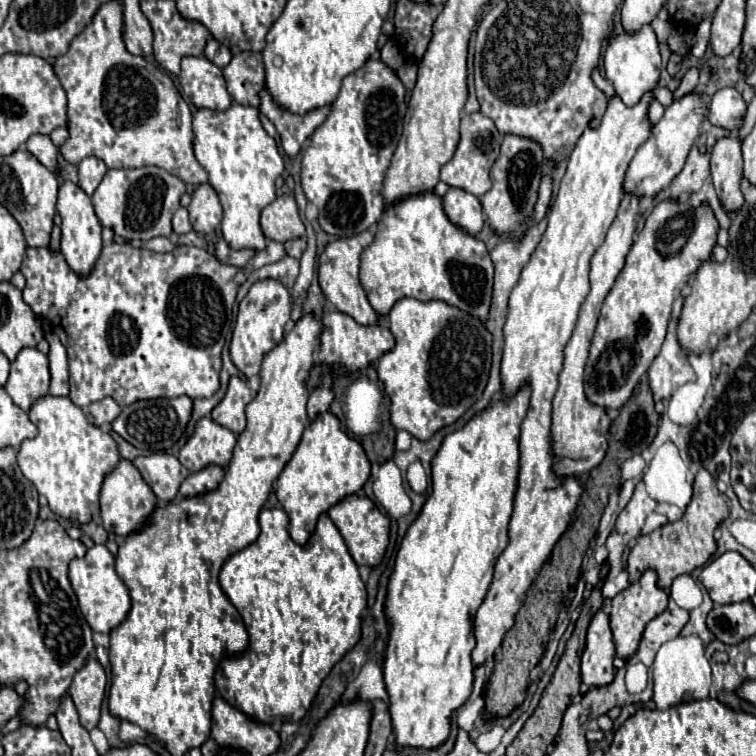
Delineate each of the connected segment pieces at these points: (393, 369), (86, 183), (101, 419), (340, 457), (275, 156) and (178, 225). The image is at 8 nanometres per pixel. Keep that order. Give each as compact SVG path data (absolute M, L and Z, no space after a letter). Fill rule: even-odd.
M411 297L399 299L387 315L389 329L395 335L395 347L387 351L377 365L379 379L391 399L391 423L395 429L405 429L413 437L425 441L441 427L455 423L483 393L491 369L491 333L481 319L447 305L445 301L417 301Z
M85 157L79 163L79 187L87 193L93 195L93 191L97 189L97 185L101 183L103 175L107 173L107 167L101 159L97 157Z
M111 397L95 401L87 407L87 419L97 427L101 427L105 423L111 423L119 413L121 413L121 407Z
M331 411L317 413L317 417L303 431L295 453L275 481L275 495L289 515L289 533L293 541L305 545L319 515L347 495L357 493L369 479L369 473L369 459L361 443L343 431L341 421Z
M233 103L227 111L199 109L193 117L193 135L193 153L207 175L211 175L209 183L223 205L221 233L225 241L237 249L265 249L259 215L275 199L275 179L283 173L283 159L275 139L263 129L257 107Z
M179 207L177 213L173 215L173 231L175 233L189 233L191 231L191 223L189 223L189 213L185 207Z

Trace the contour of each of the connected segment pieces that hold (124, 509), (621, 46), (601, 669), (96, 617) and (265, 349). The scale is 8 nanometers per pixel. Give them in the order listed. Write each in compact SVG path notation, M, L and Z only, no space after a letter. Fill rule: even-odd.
M121 459L117 467L105 475L99 493L99 505L101 505L101 521L107 533L115 533L117 537L129 535L133 527L141 527L141 519L149 515L149 507L153 507L153 503L157 503L157 497L153 495L151 487L143 481L141 473L131 461Z
M651 25L641 27L633 35L621 33L619 37L611 39L605 51L605 73L607 73L607 79L613 83L619 99L627 107L633 107L645 93L657 87L659 73L661 73L661 53L659 53L659 43Z
M599 609L587 629L587 643L581 657L581 677L587 685L607 685L613 681L615 645L609 629L609 615Z
M93 545L87 549L87 553L79 559L73 559L69 563L69 581L75 589L75 595L79 599L79 609L93 631L109 633L117 623L125 621L125 615L129 613L131 599L125 583L119 579L115 567L113 567L113 555L105 545Z
M277 279L255 281L249 293L239 303L239 313L231 339L231 359L245 373L247 379L259 375L263 357L283 341L283 329L289 319L291 319L291 295L287 287Z

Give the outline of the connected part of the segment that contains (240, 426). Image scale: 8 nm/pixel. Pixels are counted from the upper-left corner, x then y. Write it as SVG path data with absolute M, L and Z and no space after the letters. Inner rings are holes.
M229 377L229 387L225 397L211 411L211 419L233 433L241 433L245 429L245 407L251 403L251 389L247 381L239 377Z

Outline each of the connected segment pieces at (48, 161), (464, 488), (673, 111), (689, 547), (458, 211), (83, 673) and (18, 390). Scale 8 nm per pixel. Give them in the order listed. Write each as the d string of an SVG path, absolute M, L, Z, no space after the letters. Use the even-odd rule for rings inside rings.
M31 135L27 139L27 145L25 145L49 171L55 171L57 169L57 155L59 155L59 149L51 143L51 139L47 135Z
M523 387L515 397L499 399L463 429L445 437L431 463L431 495L397 551L385 599L389 637L383 679L399 749L441 745L449 735L451 713L471 695L473 615L493 581L495 561L509 543L507 527L519 471L519 427L529 395L529 387Z
M685 95L683 99L675 101L671 107L665 109L661 121L653 127L649 139L639 147L639 151L635 153L635 157L627 167L627 173L623 179L625 193L645 199L645 197L655 197L659 191L669 187L673 177L681 173L681 167L685 165L685 159L689 155L689 149L699 137L703 111L705 111L705 105L699 95Z
M701 469L695 475L695 483L693 483L693 499L687 505L683 517L675 523L667 523L667 527L663 529L655 529L649 535L641 535L635 543L635 547L629 553L627 559L627 573L629 573L629 583L635 583L645 569L655 569L657 571L657 585L663 591L669 591L671 583L675 577L683 575L683 573L691 573L697 567L703 567L707 563L707 559L715 553L717 545L715 545L715 537L713 531L717 529L717 525L729 517L729 509L725 505L723 495L717 491L717 483L715 477ZM675 531L677 533L677 541L669 541L669 533Z
M449 187L449 191L443 197L443 207L447 217L455 225L463 227L467 233L477 235L483 229L483 223L485 223L483 207L473 193L459 187Z
M93 657L85 661L85 665L75 673L75 679L69 687L69 695L79 711L81 725L91 731L99 723L99 709L105 697L107 675L101 663Z
M25 347L11 363L9 379L3 387L15 405L27 411L35 399L49 393L49 361L37 349Z

